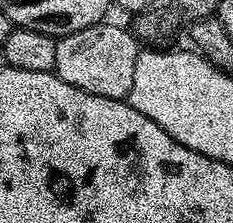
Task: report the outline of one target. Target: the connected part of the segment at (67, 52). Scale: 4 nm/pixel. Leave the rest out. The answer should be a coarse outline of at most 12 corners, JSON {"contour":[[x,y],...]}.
{"contour":[[102,21],[60,36],[53,71],[125,99],[139,40]]}

